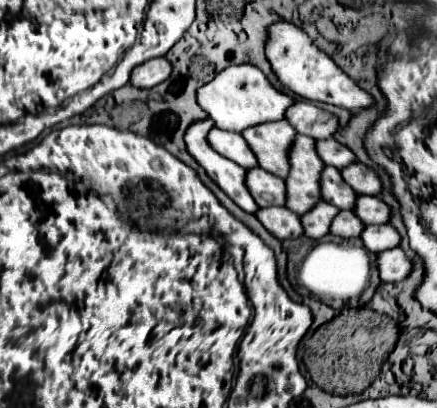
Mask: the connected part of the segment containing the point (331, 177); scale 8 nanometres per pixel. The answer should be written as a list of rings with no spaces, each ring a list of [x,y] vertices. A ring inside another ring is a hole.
[[[323,168],[323,176],[319,176],[319,186],[323,190],[323,200],[341,208],[341,210],[353,210],[355,206],[355,190],[351,190],[337,168]]]

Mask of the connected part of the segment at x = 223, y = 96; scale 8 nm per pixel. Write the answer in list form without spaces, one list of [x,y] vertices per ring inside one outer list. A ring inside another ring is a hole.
[[[239,64],[225,68],[211,82],[197,88],[197,104],[207,112],[211,120],[215,120],[217,128],[241,132],[249,126],[283,120],[285,110],[293,104],[293,98],[273,88],[271,82],[263,76],[263,72],[253,64]]]

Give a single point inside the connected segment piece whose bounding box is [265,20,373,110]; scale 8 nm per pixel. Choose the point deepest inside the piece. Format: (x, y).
(301, 67)

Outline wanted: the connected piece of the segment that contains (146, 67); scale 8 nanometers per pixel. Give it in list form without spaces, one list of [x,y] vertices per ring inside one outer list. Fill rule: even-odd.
[[[165,58],[147,60],[131,70],[129,84],[135,88],[153,88],[171,74],[171,64]]]

